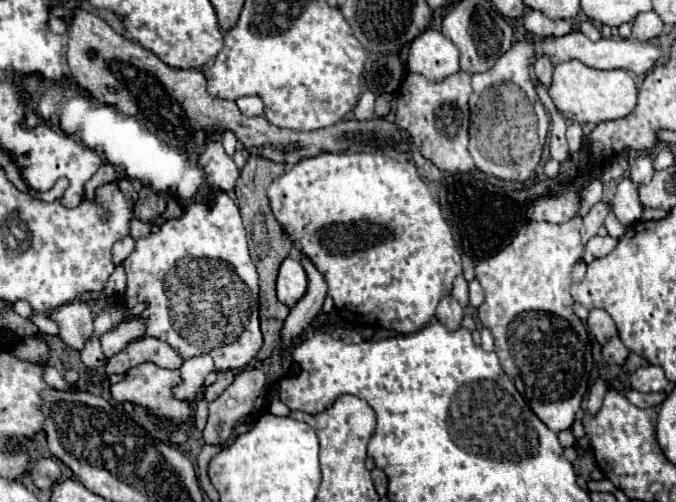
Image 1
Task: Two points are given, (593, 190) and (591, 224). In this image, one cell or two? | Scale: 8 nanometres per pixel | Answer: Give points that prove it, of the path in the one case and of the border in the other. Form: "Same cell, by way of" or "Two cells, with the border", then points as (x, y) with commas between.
Two cells, with the border (582, 218), (586, 217), (589, 214), (589, 211), (591, 211), (591, 209), (597, 203), (600, 203), (604, 199)

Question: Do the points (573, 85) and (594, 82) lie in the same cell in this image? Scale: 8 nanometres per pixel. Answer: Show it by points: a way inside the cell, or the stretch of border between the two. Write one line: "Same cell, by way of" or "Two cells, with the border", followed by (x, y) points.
Same cell, by way of (583, 83)

